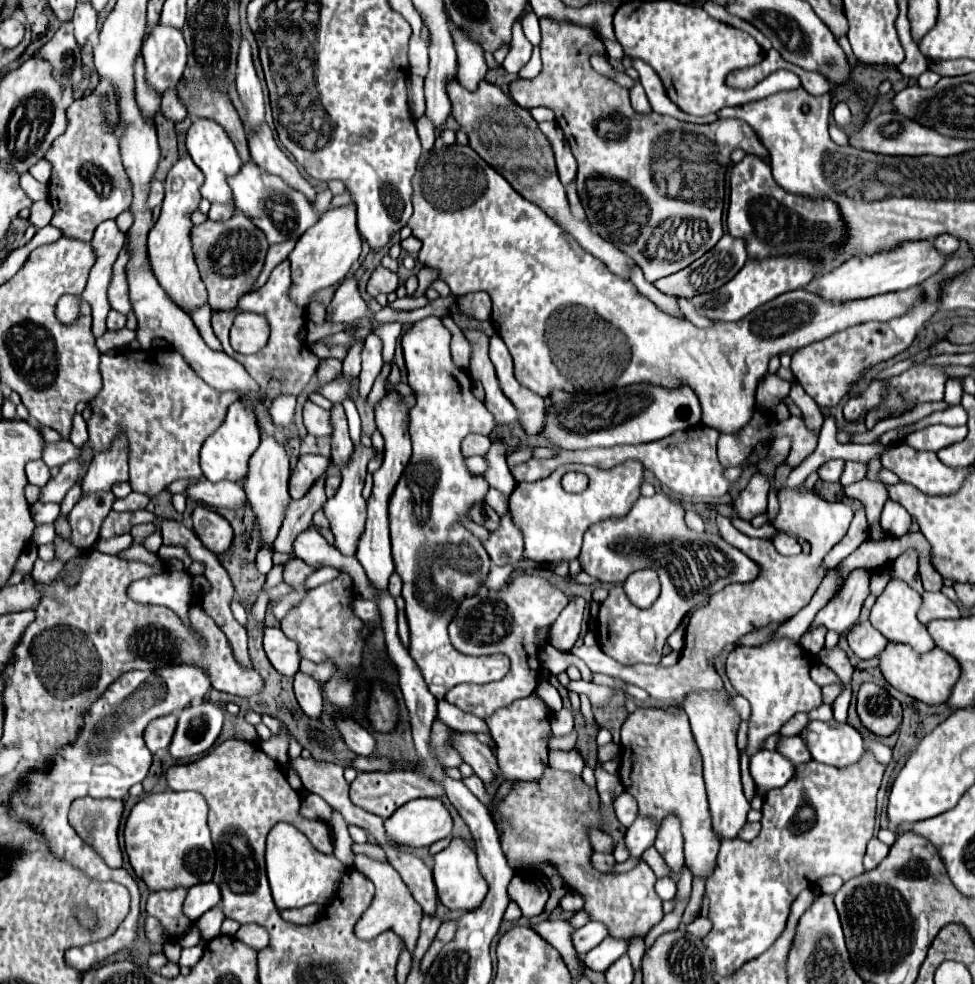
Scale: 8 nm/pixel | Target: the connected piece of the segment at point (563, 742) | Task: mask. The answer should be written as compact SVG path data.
M576 731L564 735L564 737L552 737L550 749L572 749L576 745Z

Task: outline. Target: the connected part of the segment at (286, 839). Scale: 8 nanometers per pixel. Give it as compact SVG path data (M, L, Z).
M278 823L266 839L266 873L272 889L272 897L278 909L304 907L310 903L324 905L336 893L340 877L344 875L346 865L340 863L334 855L324 855L314 849L304 833L300 833L290 823Z

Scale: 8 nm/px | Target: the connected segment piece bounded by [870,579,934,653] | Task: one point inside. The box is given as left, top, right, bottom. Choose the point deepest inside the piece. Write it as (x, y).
(894, 614)

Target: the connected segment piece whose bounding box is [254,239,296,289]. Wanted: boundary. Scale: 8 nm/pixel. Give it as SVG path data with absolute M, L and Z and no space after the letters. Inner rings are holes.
M288 239L288 241L284 241L284 243L270 245L270 249L268 249L268 257L266 257L266 263L264 263L264 269L262 269L262 273L260 273L260 277L258 277L256 285L254 285L254 289L262 287L262 285L266 283L266 279L268 279L270 273L272 273L272 269L274 269L278 263L282 263L282 261L288 257L288 253L294 249L294 243L296 243L296 241Z

